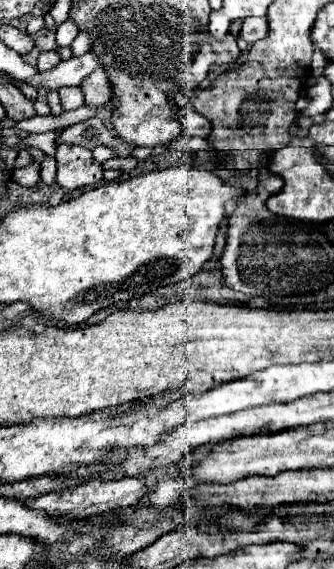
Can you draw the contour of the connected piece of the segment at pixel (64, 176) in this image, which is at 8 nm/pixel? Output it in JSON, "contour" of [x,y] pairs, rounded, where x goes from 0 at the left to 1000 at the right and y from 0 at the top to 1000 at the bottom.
{"contour":[[[183,253],[165,260],[171,271],[171,323],[201,334],[278,327],[308,316],[308,295],[278,278],[272,264],[243,257]]]}

